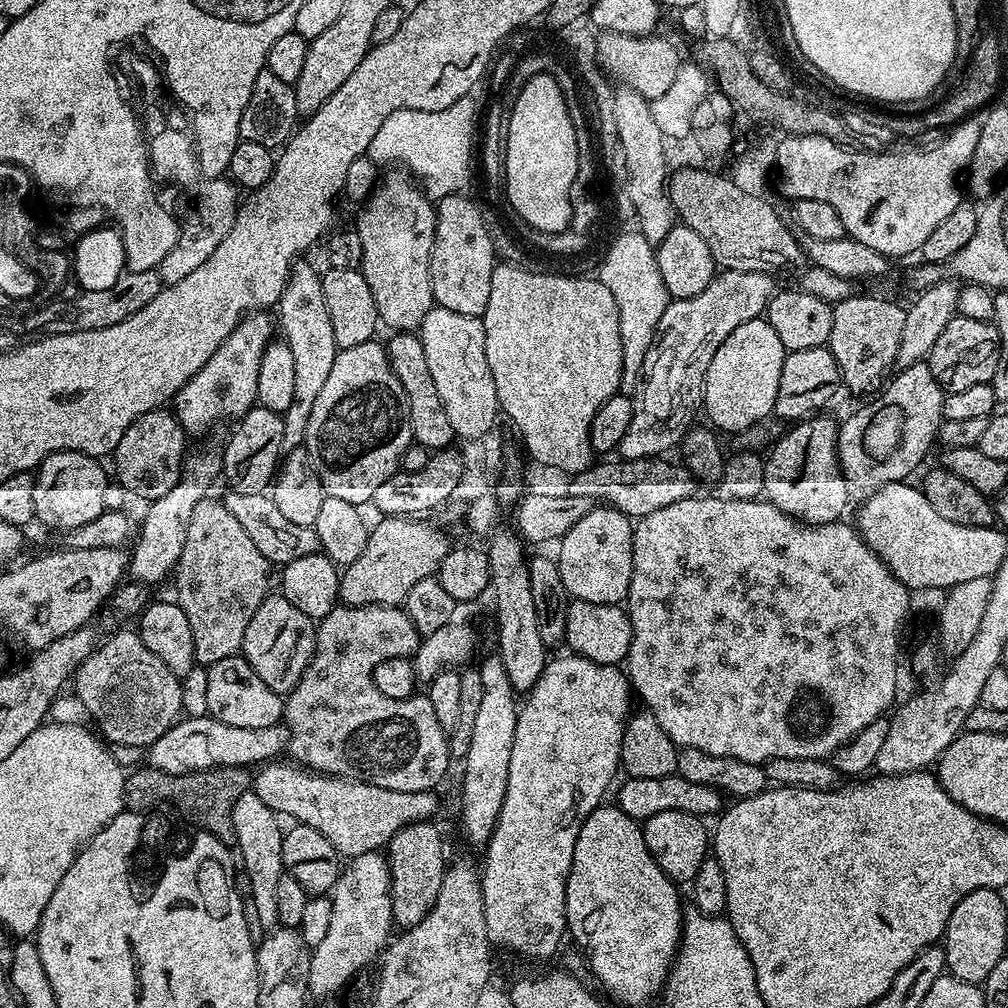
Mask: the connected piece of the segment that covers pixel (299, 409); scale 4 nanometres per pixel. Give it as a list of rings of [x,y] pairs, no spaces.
[[[297,262],[292,266],[292,272],[288,275],[286,290],[282,290],[282,298],[278,305],[278,332],[285,344],[290,346],[290,354],[294,354],[294,398],[290,406],[284,411],[282,422],[282,453],[293,452],[295,448],[303,445],[306,438],[306,426],[310,426],[310,414],[314,411],[314,401],[322,390],[330,370],[334,366],[334,358],[337,354],[337,346],[334,342],[334,330],[330,323],[330,310],[326,310],[326,294],[322,294],[321,273],[313,270],[311,263]]]

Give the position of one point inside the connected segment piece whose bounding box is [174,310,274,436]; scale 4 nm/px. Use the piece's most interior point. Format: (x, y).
(226, 386)

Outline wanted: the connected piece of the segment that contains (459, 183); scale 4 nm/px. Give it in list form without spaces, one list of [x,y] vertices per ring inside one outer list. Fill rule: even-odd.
[[[466,95],[446,110],[427,112],[426,110],[403,108],[390,114],[390,118],[386,118],[386,122],[382,122],[378,134],[374,134],[367,155],[380,166],[383,164],[405,164],[420,179],[417,180],[419,187],[423,188],[429,197],[439,198],[463,193],[467,189],[464,187],[472,180],[472,143],[475,145],[478,140],[476,104],[472,99],[471,95]]]

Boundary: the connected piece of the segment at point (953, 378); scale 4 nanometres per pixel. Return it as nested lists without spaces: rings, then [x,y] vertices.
[[[957,314],[952,317],[946,330],[942,330],[938,342],[934,342],[934,350],[930,350],[926,363],[945,393],[957,392],[970,386],[991,384],[994,370],[998,370],[999,353],[998,330],[991,322]]]

